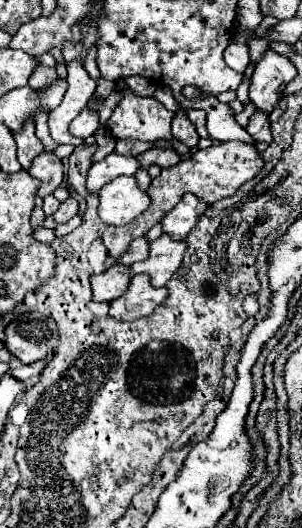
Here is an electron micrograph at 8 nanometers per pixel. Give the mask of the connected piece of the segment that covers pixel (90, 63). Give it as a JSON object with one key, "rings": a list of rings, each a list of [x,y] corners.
{"rings":[[[96,47],[90,48],[90,51],[88,51],[88,55],[84,63],[84,69],[86,69],[87,73],[94,80],[97,80],[99,78],[99,69],[96,65],[96,55],[97,48]]]}

